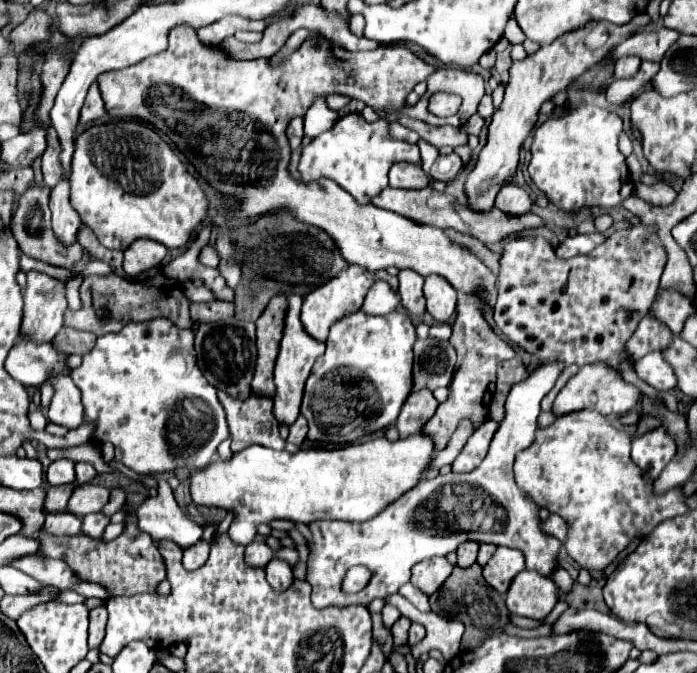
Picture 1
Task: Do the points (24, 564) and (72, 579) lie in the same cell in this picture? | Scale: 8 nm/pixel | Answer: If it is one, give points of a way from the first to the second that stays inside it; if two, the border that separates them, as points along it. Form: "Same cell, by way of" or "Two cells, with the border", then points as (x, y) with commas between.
Same cell, by way of (49, 575)

